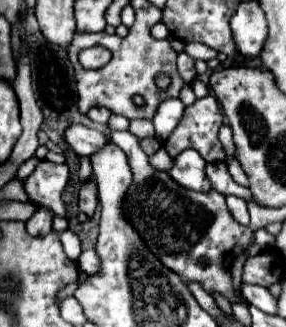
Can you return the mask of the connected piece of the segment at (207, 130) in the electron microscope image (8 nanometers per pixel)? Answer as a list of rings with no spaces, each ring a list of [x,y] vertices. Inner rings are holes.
[[[205,96],[199,98],[193,106],[185,108],[183,120],[167,138],[169,156],[177,156],[187,148],[193,148],[201,154],[205,162],[223,162],[225,152],[217,138],[219,126],[223,124],[223,112],[217,98]]]

